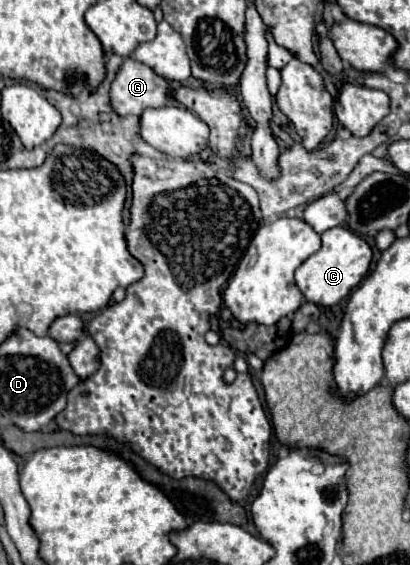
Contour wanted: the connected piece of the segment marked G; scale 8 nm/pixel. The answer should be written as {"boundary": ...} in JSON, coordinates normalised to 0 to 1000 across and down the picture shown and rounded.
{"boundary":[[[310,103],[280,138],[280,145],[271,149],[271,184],[285,195],[285,202],[295,205],[344,205],[354,191],[393,191],[417,177],[417,156],[412,156],[412,142],[402,142],[398,135],[378,131],[363,117]]]}

